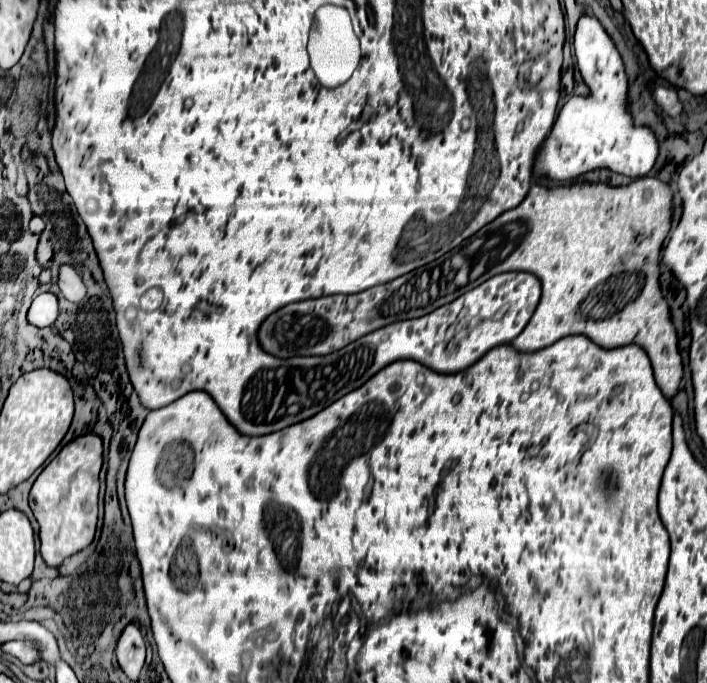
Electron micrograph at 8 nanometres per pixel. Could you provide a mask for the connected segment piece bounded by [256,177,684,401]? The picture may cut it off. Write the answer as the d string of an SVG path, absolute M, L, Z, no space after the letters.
M656 177L636 179L628 187L574 183L570 187L554 187L546 191L540 185L532 185L526 199L518 207L502 213L498 219L482 227L478 233L468 237L460 247L448 251L444 257L428 263L426 267L414 269L412 273L406 273L390 283L366 289L356 295L332 295L286 305L274 311L268 319L264 319L256 333L256 339L260 349L280 359L298 355L328 355L384 325L402 319L416 319L446 303L452 303L466 291L482 285L498 273L526 271L534 273L540 279L542 297L524 331L510 341L516 351L532 353L568 335L584 335L604 349L636 343L648 353L656 383L662 389L664 397L672 401L680 391L680 383L684 377L684 365L678 351L678 333L672 321L670 305L660 289L660 257L664 239L672 229L672 209L672 187Z

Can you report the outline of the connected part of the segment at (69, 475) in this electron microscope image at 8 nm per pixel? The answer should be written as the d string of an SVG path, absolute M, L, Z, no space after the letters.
M94 433L80 435L66 443L62 451L36 477L28 505L40 525L40 555L50 567L58 567L66 557L92 543L98 519L98 473L102 467L102 439Z

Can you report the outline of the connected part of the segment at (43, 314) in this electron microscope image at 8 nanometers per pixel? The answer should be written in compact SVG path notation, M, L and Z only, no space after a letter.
M40 293L34 297L30 309L28 309L28 315L26 315L26 321L32 325L32 327L48 327L56 321L58 317L58 301L52 293Z

